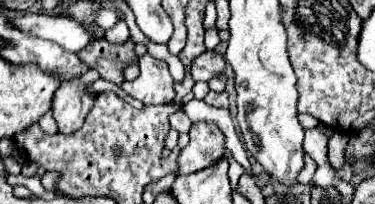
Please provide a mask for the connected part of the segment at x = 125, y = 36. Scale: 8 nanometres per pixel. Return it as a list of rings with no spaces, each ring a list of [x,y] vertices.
[[[120,21],[114,29],[108,29],[108,33],[106,33],[106,41],[110,41],[110,43],[126,43],[130,39],[130,33],[128,33],[128,27],[126,27],[126,23],[124,21]]]

